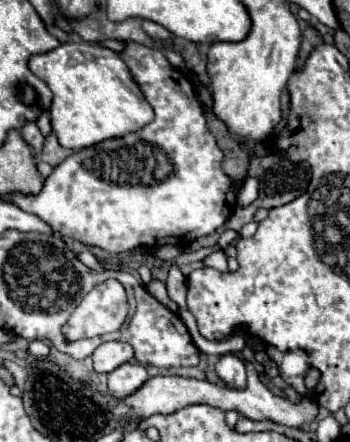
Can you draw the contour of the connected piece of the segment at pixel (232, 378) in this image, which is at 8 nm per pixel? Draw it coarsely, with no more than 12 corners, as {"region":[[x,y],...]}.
{"region":[[235,353],[217,361],[217,375],[229,385],[247,385],[245,363]]}

